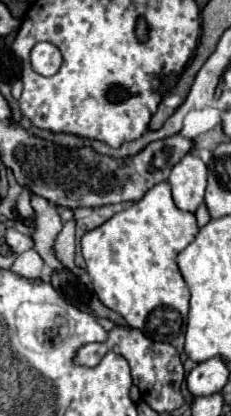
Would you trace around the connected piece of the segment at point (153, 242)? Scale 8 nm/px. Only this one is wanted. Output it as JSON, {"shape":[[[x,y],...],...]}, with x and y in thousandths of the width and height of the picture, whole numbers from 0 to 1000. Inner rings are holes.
{"shape":[[[719,435],[667,445],[571,498],[502,512],[355,570],[355,613],[407,704],[641,815],[693,825],[753,820],[805,796],[823,724],[823,700],[771,651],[762,618],[840,579],[848,560],[848,522],[753,493],[736,445]]]}

